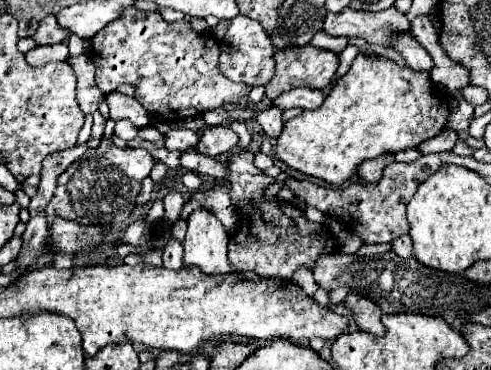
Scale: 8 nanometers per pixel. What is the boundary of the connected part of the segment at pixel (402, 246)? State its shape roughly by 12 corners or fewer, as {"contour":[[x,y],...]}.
{"contour":[[410,236],[392,242],[392,250],[400,258],[412,256]]}

